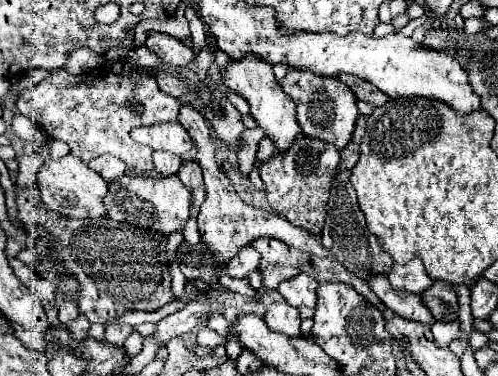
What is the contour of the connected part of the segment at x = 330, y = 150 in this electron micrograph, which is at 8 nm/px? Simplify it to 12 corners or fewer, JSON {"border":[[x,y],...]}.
{"border":[[298,136],[258,166],[272,210],[320,234],[340,150]]}

